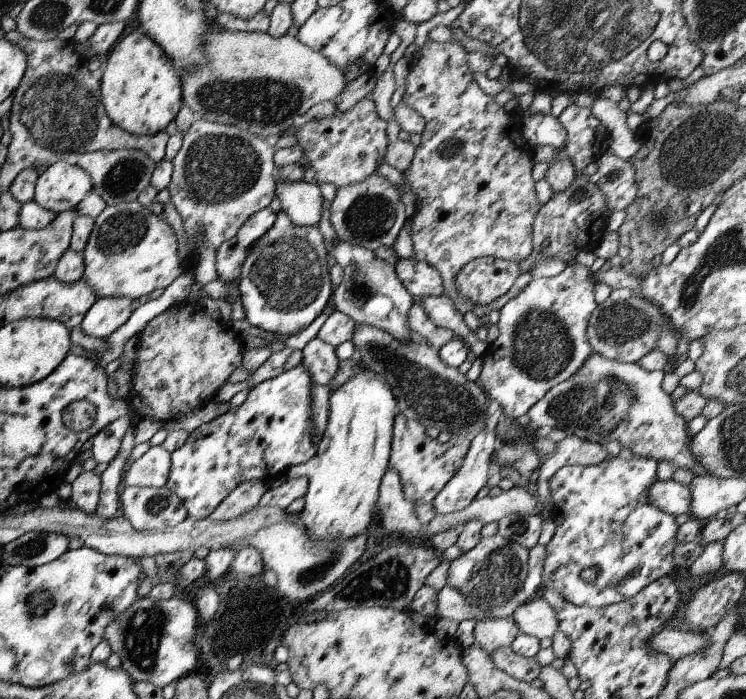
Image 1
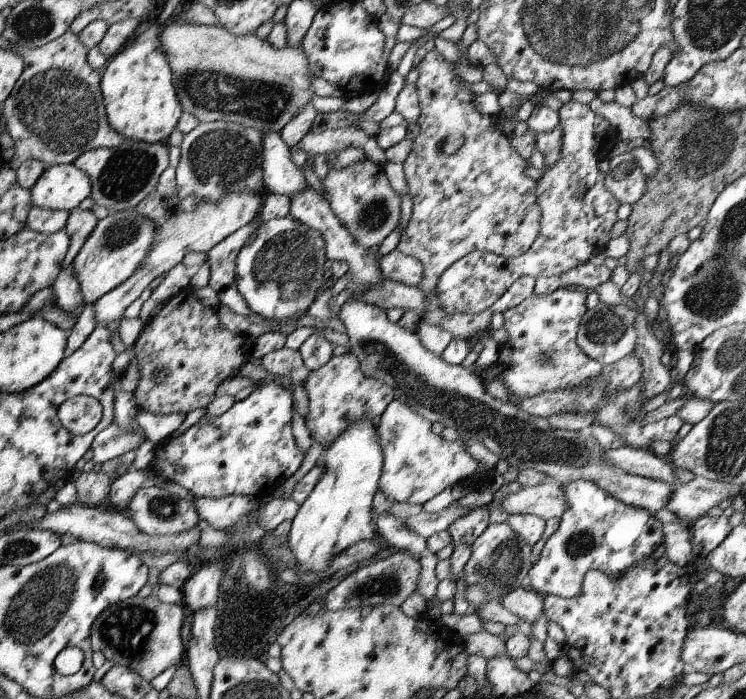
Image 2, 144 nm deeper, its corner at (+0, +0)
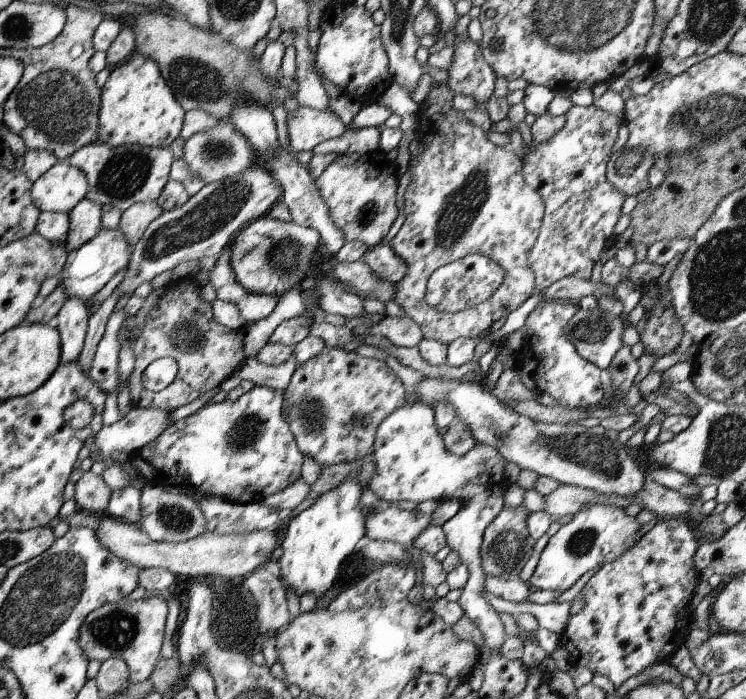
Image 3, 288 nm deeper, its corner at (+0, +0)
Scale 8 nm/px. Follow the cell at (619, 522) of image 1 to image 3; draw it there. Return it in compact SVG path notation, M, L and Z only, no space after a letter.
M593 504L585 506L573 516L569 516L567 524L563 524L545 544L545 548L539 554L539 562L535 566L535 572L529 578L531 590L549 590L549 592L565 592L569 590L583 574L593 570L595 566L609 564L625 550L635 546L635 542L641 538L637 530L641 524L637 524L635 518L625 516L625 510L615 508L613 504Z

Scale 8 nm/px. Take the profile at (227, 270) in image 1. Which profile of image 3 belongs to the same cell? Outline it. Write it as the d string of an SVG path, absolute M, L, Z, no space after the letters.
M223 248L221 256L215 260L215 268L209 272L209 284L215 290L215 296L223 302L231 302L235 304L239 316L247 322L253 324L257 320L263 320L271 314L271 310L275 308L275 304L279 302L279 296L253 296L249 292L245 292L233 272L231 272L231 250Z

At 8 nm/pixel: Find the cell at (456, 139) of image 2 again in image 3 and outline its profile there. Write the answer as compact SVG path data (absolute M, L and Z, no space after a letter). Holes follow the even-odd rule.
M431 84L431 90L427 98L423 100L423 106L417 110L417 140L423 144L423 152L413 158L409 172L411 182L405 188L405 222L397 230L397 234L391 238L391 250L405 262L407 266L407 278L401 278L395 284L393 302L403 308L405 316L411 318L421 328L423 338L439 340L443 344L451 344L457 338L469 338L477 340L481 332L489 330L493 322L507 318L513 310L517 310L533 292L535 292L535 274L529 266L529 252L539 236L541 220L545 214L543 200L539 194L529 188L523 180L521 172L521 160L509 150L499 148L487 140L487 132L473 126L469 120L463 118L463 112L453 110L453 92L447 84ZM467 254L481 254L489 258L497 268L505 270L503 282L497 286L497 290L489 296L489 300L483 300L481 304L461 310L455 314L437 312L425 302L427 292L427 278L441 266L449 266L455 260L465 258Z

